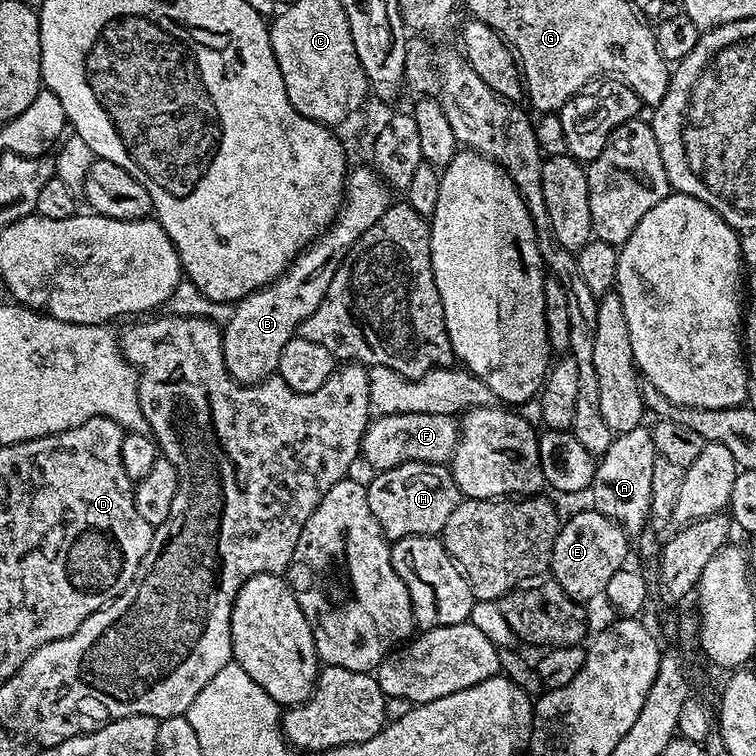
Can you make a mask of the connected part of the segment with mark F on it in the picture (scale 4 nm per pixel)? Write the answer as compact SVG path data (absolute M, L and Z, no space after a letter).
M418 413L376 416L364 432L360 456L376 472L385 472L400 464L447 465L459 441L460 426L455 415Z

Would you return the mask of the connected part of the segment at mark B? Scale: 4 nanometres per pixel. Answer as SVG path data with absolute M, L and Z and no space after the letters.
M353 167L344 181L344 200L332 225L292 259L283 276L235 301L234 318L222 328L222 354L226 370L238 383L259 384L275 373L286 342L293 340L300 331L300 324L318 310L318 302L326 298L330 278L334 278L338 266L342 266L342 258L346 258L350 246L386 214L393 202L393 189L384 183L375 168Z

